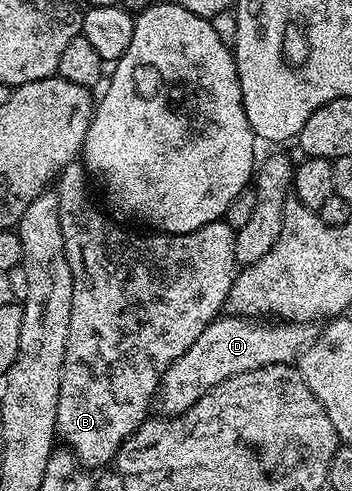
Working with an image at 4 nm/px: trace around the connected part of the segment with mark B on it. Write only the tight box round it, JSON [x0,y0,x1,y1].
[54,162,238,470]

